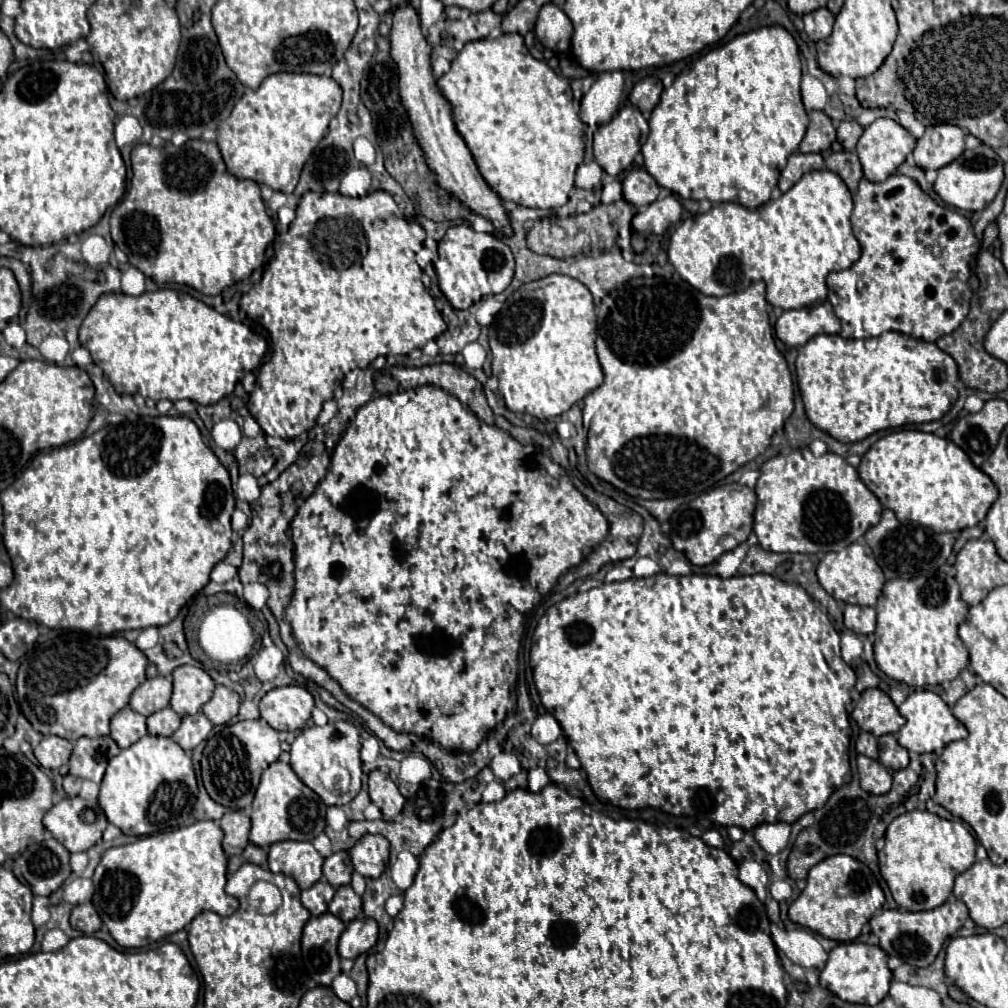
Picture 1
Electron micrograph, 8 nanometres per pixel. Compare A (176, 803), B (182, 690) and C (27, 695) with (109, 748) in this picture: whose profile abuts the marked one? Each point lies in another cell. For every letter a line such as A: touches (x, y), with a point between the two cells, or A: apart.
A: touches (107, 766)
B: apart
C: touches (91, 737)

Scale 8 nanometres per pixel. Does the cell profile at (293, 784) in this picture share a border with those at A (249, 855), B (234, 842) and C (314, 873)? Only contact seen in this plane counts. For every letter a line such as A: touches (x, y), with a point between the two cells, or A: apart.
A: touches (258, 845)
B: touches (250, 827)
C: touches (290, 839)

